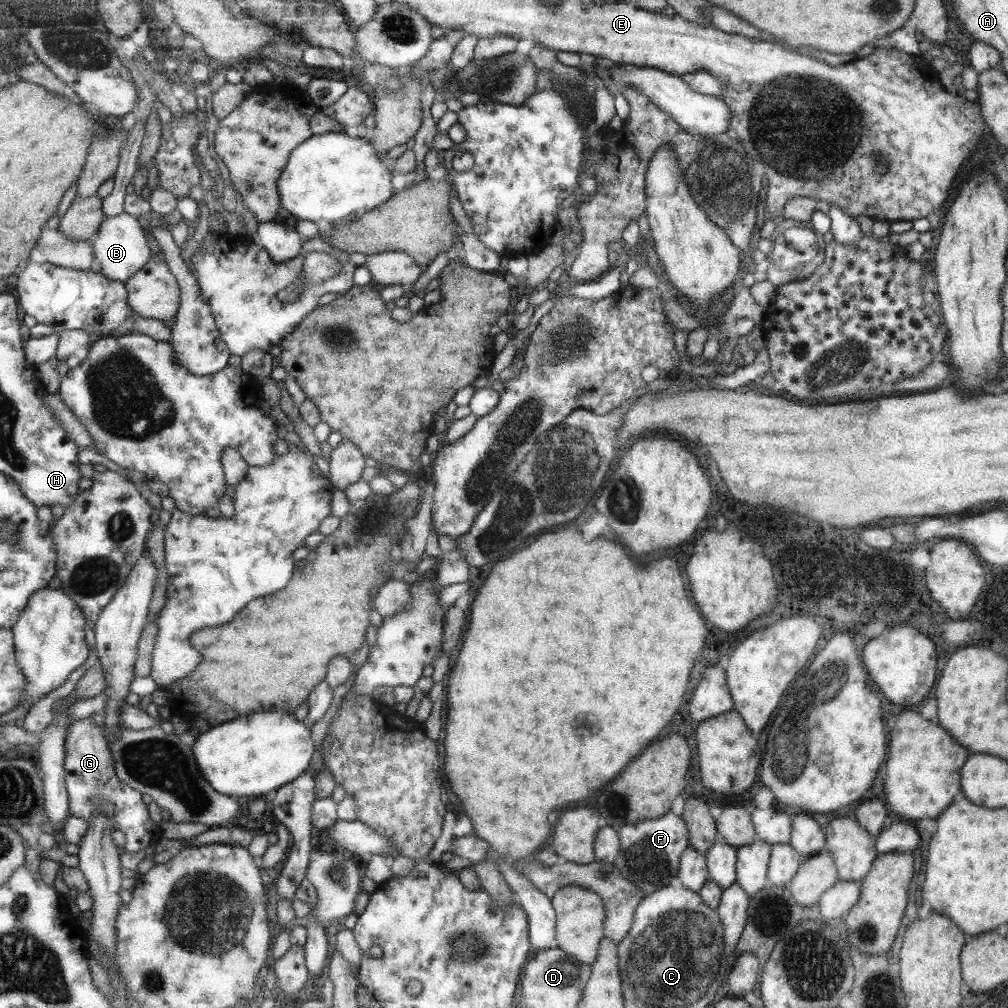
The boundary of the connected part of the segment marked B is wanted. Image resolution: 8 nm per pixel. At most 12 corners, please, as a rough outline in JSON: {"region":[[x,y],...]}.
{"region":[[121,213],[92,240],[96,268],[127,283],[150,259],[143,228]]}

